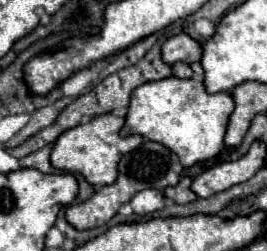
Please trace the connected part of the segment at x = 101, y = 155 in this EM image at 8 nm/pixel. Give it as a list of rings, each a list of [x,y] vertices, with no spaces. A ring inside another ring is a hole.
[[[103,114],[103,116],[93,118],[87,124],[79,124],[77,128],[63,132],[59,136],[59,140],[55,142],[55,148],[51,152],[51,164],[59,170],[83,174],[87,178],[87,182],[93,186],[113,184],[121,156],[125,152],[135,150],[143,142],[141,136],[121,136],[119,132],[123,128],[123,122],[125,122],[125,118],[121,118],[121,116]]]

